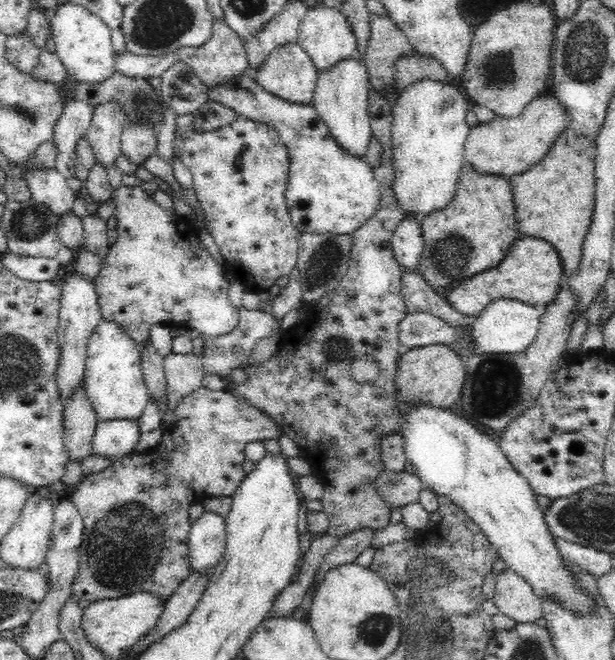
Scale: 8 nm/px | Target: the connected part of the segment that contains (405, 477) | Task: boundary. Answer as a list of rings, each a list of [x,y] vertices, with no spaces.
[[[386,468],[378,474],[374,485],[390,503],[390,508],[393,506],[402,508],[407,504],[418,502],[420,491],[423,489],[418,475],[406,471],[394,472]]]

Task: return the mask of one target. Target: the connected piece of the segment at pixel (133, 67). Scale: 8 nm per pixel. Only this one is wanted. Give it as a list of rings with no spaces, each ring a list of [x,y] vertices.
[[[122,47],[117,49],[115,53],[113,72],[123,74],[128,78],[149,79],[160,77],[178,59],[175,52],[152,56],[134,54],[134,52]]]

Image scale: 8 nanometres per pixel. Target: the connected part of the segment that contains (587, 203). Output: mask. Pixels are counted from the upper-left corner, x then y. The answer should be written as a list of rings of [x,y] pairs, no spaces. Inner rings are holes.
[[[572,127],[566,128],[556,140],[556,144],[552,146],[552,150],[538,164],[509,178],[512,190],[514,190],[512,196],[515,202],[515,219],[518,222],[518,230],[526,237],[539,238],[553,246],[555,252],[558,253],[564,279],[576,274],[582,266],[582,248],[584,248],[584,240],[588,236],[592,216],[594,216],[596,142],[597,139],[578,134]]]

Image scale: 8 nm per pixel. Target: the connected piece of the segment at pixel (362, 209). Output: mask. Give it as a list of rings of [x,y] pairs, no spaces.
[[[248,71],[236,73],[207,88],[208,102],[229,106],[240,118],[266,123],[280,133],[290,157],[286,203],[298,231],[353,234],[376,214],[380,206],[380,181],[376,179],[375,168],[365,157],[346,151],[334,139],[312,104],[303,105],[276,97]]]

